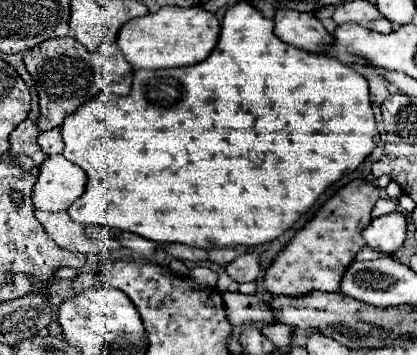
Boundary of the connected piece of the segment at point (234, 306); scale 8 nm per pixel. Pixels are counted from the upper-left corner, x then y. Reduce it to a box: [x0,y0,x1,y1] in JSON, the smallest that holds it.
[223,293,273,325]

